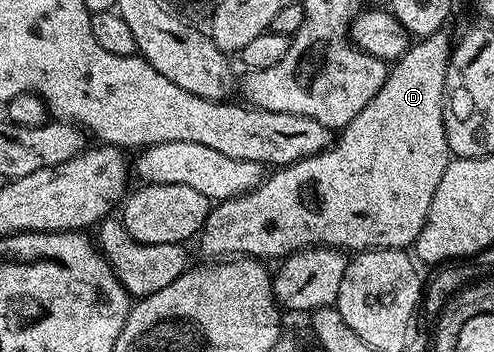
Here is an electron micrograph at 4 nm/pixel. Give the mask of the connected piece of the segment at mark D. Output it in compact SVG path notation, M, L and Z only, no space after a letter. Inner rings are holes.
M446 29L438 30L426 38L419 38L402 54L402 58L387 70L384 85L380 85L380 93L360 109L352 121L337 132L336 138L326 150L316 153L312 157L304 157L295 163L288 163L284 167L271 170L263 178L258 187L242 196L234 199L226 199L222 202L215 202L210 208L210 216L201 229L200 240L202 239L202 251L211 260L218 261L223 257L249 257L263 261L281 260L287 255L293 255L295 251L302 251L305 247L336 247L346 253L361 253L364 251L389 251L391 249L409 248L420 237L420 229L424 229L424 221L428 217L428 209L432 209L432 197L440 186L440 177L444 177L444 169L448 169L451 161L450 150L448 149L448 137L444 129L444 88L446 85L446 66L450 60L452 50L452 35Z

